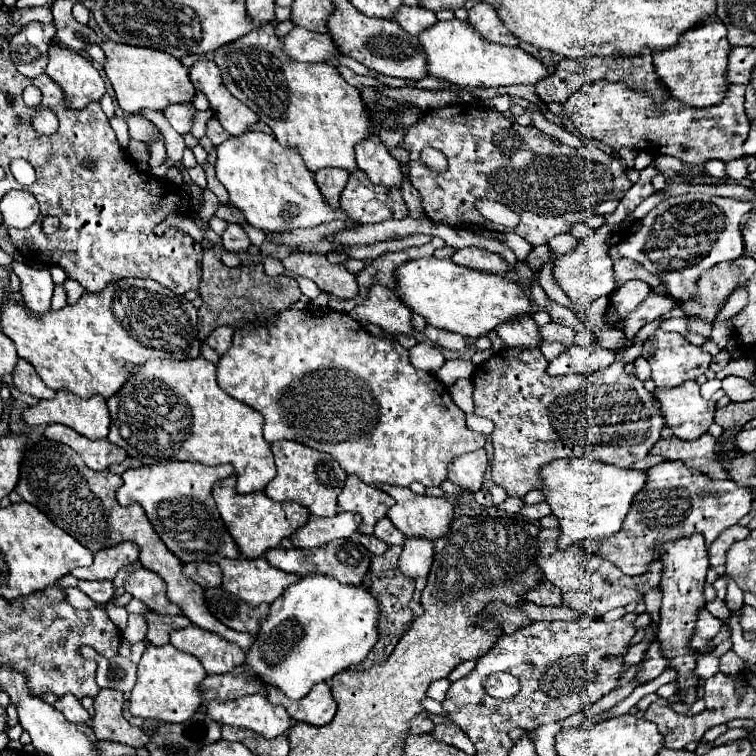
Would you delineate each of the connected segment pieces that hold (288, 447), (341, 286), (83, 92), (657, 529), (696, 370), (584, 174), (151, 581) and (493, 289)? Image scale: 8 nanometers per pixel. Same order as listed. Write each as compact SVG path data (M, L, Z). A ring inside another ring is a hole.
M280 440L272 444L272 452L276 458L278 474L264 490L268 498L278 500L278 502L290 500L290 502L304 504L316 516L338 514L338 494L344 486L346 472L340 468L340 464L330 454L324 454L320 450L314 450L294 440Z
M294 252L282 262L284 262L286 270L294 272L296 276L314 280L320 290L326 290L332 296L348 300L358 294L356 274L352 274L342 262L340 264L328 262L328 258L324 254Z
M50 44L46 74L66 90L72 108L84 108L104 94L104 80L94 64L66 46Z
M664 460L648 470L644 492L636 494L630 512L618 534L602 540L586 540L582 548L612 562L628 576L638 576L648 570L648 564L658 556L656 546L664 540L682 538L684 532L704 532L706 546L726 528L738 524L750 512L752 488L744 488L734 480L712 480L710 476L688 468L684 462Z
M656 330L654 336L650 336L642 344L642 356L650 362L652 380L658 388L672 388L672 386L678 386L684 380L696 380L698 376L702 376L706 372L706 368L712 360L710 354L706 354L698 346L690 344L682 334L664 332L664 330Z
M450 104L444 108L428 110L416 124L412 124L402 140L402 146L410 150L410 182L422 196L422 206L426 216L436 224L448 226L462 226L462 224L478 224L494 232L506 232L506 226L494 224L486 220L478 210L474 210L476 198L490 198L496 202L506 204L520 216L520 224L512 228L518 236L526 238L532 246L548 244L554 236L570 232L570 228L578 222L586 222L594 214L612 214L620 200L624 198L626 190L630 190L630 180L626 176L612 176L604 168L602 160L598 158L614 158L598 150L596 146L582 146L570 148L556 138L540 132L536 126L520 126L518 122L504 118L496 110L486 110L474 104ZM432 146L446 154L448 168L442 172L430 170L420 160L422 148Z
M140 568L126 578L124 590L130 592L134 598L142 600L150 610L158 614L182 614L180 608L168 600L164 580L146 568Z
M434 256L410 260L396 270L398 294L402 302L416 314L422 314L428 324L458 332L466 338L480 338L504 322L520 316L530 316L530 296L510 278L456 266L452 260L438 260Z

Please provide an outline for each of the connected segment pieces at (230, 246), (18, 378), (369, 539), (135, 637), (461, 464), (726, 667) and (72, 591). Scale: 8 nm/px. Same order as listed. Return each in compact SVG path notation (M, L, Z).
M228 224L226 232L222 234L222 246L232 254L242 254L250 248L250 238L240 224Z
M22 358L18 360L12 376L14 376L14 386L16 386L20 392L32 394L32 396L36 396L36 398L54 398L54 394L56 394L52 388L48 388L48 386L40 380L40 376L38 376L36 370L34 370L34 366L32 366L30 362L22 360Z
M360 534L360 542L372 552L372 554L382 554L382 552L386 552L386 544L384 542L380 542L376 536L366 536L366 534Z
M130 614L126 632L122 634L130 642L142 642L146 638L146 620L142 614Z
M480 448L472 454L464 454L448 466L448 480L468 492L478 492L484 482L484 474L490 466L486 450Z
M728 650L726 654L720 656L720 670L732 676L740 676L746 670L746 664L732 650Z
M66 588L66 598L74 608L96 608L96 602L88 598L80 588Z

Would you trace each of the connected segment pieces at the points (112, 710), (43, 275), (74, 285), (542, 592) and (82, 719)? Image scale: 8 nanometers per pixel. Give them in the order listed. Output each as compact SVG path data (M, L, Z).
M118 690L98 692L98 696L94 698L96 714L92 718L92 728L94 728L96 738L114 740L114 742L128 744L134 748L146 746L150 738L122 716L122 706L124 706L124 696Z
M14 262L12 270L20 278L20 290L24 296L24 304L38 314L48 312L52 292L54 292L54 282L52 282L48 266L32 268L32 266L26 266L22 262Z
M66 278L64 288L66 288L66 294L68 294L68 304L74 302L74 300L78 300L84 294L84 288L78 286L78 282L74 282L72 278Z
M546 580L536 590L528 592L524 598L528 602L538 604L538 606L560 606L562 604L562 600L558 596L558 590L554 586L550 586L550 584L546 584Z
M66 694L62 698L58 698L58 702L54 704L58 710L62 710L62 714L66 716L68 722L76 722L76 724L88 724L90 722L90 714L86 712L86 708L80 704L78 698L74 698L72 694Z

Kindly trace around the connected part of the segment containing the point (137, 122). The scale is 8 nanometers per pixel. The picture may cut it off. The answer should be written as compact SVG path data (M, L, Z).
M130 114L130 116L126 116L124 120L126 120L128 128L130 128L130 138L136 138L136 140L148 144L150 136L156 134L152 122L146 120L146 118L142 118L142 116L138 116L138 114Z

